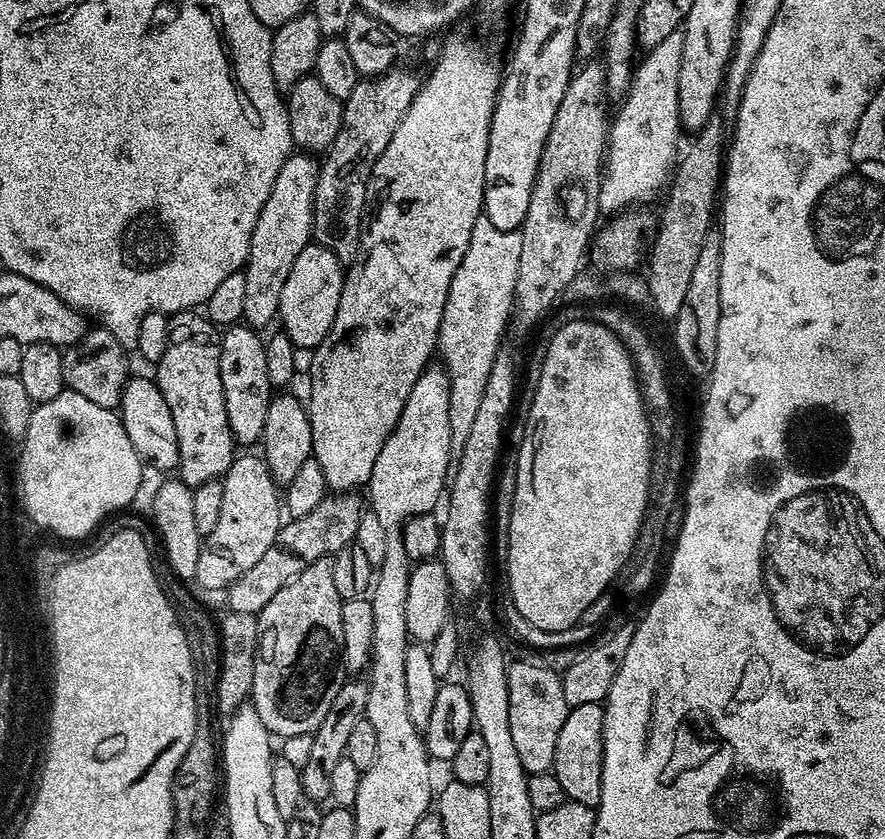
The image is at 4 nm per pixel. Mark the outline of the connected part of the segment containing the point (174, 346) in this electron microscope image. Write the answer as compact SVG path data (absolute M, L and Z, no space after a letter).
M196 310L177 312L168 321L168 341L162 350L162 358L154 365L154 379L174 414L174 431L178 433L178 454L180 455L179 479L194 489L202 482L219 480L234 459L234 441L230 422L226 418L226 394L222 390L220 373L220 338L217 325L207 315Z

